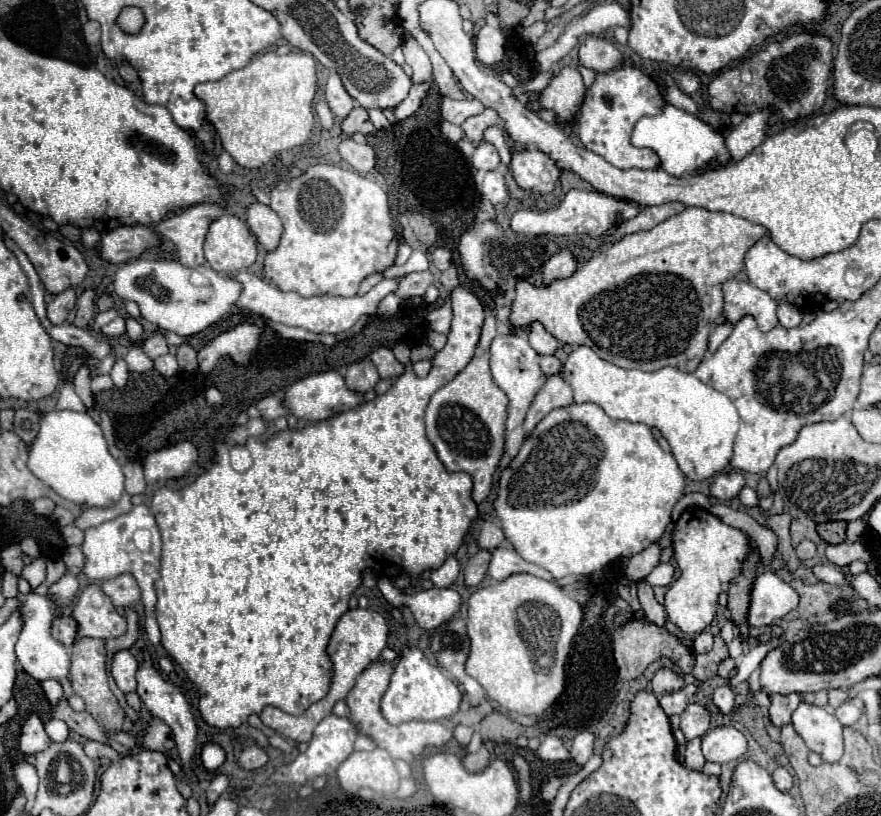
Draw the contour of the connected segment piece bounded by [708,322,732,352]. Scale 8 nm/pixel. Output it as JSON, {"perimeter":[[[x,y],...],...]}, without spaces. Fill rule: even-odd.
{"perimeter":[[[720,322],[718,326],[714,326],[714,330],[712,330],[712,334],[710,334],[710,340],[708,340],[708,350],[710,350],[710,352],[718,350],[718,346],[730,336],[730,330],[732,330],[732,324]]]}

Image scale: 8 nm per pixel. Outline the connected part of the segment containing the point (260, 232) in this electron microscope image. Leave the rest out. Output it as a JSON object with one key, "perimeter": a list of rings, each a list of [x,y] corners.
{"perimeter":[[[260,202],[252,204],[246,220],[248,220],[250,232],[256,236],[258,244],[264,248],[264,252],[278,248],[278,242],[282,236],[282,222],[270,206],[264,206]]]}

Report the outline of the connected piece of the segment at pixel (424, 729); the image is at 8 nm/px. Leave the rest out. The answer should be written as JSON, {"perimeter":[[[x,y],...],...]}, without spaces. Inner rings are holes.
{"perimeter":[[[376,660],[372,662],[356,680],[356,686],[350,690],[350,694],[346,696],[346,704],[350,708],[350,722],[356,726],[356,730],[368,738],[372,738],[376,742],[376,746],[388,750],[388,754],[394,760],[404,760],[408,764],[414,762],[416,756],[420,756],[422,752],[426,752],[426,748],[432,746],[444,746],[450,736],[452,730],[442,724],[442,722],[404,722],[398,726],[392,726],[386,722],[386,718],[382,718],[380,712],[380,700],[382,694],[388,690],[390,684],[390,674],[394,672],[394,666],[390,662],[384,660]]]}

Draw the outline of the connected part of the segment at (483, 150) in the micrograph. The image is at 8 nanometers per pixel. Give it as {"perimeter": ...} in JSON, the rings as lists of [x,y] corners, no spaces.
{"perimeter":[[[480,142],[470,160],[472,160],[472,166],[478,170],[496,170],[500,166],[500,156],[496,148],[488,142]]]}

